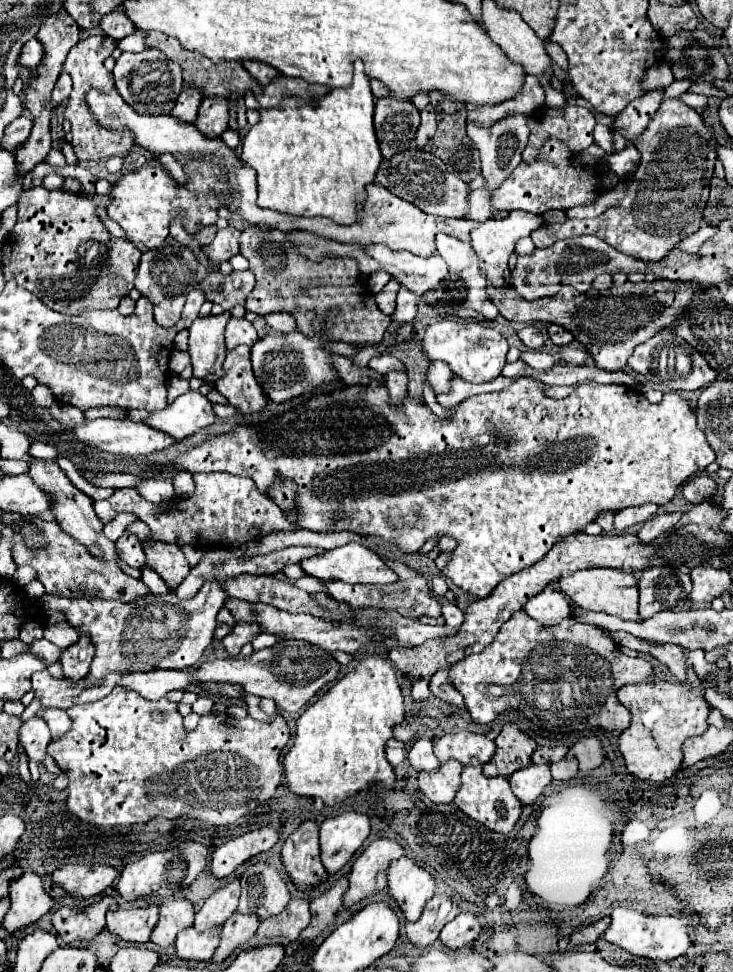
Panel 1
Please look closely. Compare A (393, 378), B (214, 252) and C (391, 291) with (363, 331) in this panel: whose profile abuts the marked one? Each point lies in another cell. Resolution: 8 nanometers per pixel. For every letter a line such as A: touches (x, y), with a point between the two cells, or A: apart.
A: apart
B: touches (239, 242)
C: touches (379, 308)

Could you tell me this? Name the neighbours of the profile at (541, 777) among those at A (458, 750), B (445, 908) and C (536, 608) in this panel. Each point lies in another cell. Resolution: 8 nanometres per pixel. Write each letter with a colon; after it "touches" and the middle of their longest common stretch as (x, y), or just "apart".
A: apart
B: apart
C: apart

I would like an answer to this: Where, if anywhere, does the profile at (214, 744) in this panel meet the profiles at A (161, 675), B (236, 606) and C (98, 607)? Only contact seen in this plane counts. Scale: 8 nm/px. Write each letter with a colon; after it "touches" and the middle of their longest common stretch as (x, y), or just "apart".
A: touches (139, 694)
B: apart
C: touches (90, 701)

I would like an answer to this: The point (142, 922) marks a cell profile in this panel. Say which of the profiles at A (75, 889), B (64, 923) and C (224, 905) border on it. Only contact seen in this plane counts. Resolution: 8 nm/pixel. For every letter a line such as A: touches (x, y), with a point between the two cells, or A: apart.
A: apart
B: touches (107, 914)
C: apart

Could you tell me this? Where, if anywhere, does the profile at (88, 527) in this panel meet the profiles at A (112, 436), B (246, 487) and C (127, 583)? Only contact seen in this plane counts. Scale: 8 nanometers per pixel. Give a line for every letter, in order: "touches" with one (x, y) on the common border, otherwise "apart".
A: apart
B: touches (96, 514)
C: touches (82, 544)

